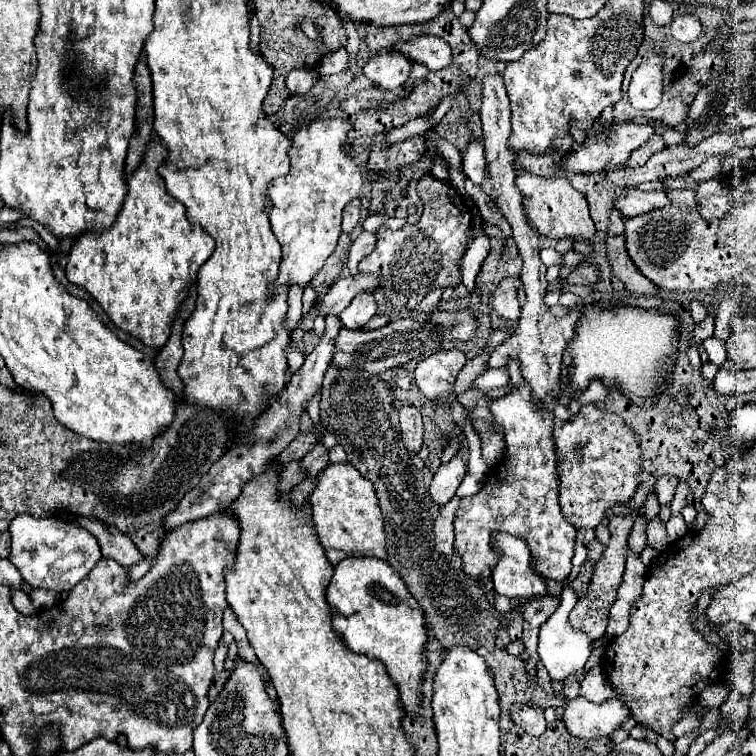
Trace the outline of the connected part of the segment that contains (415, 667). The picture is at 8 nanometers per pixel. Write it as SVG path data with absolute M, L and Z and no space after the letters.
M346 558L334 568L332 582L326 592L326 600L332 608L332 626L334 630L344 638L346 646L354 652L366 654L368 658L378 658L388 668L390 678L396 682L402 704L412 716L418 716L420 702L422 702L422 682L428 668L426 658L426 644L428 644L428 628L424 622L424 612L414 600L414 596L408 592L406 582L400 578L400 574L388 564L378 558Z

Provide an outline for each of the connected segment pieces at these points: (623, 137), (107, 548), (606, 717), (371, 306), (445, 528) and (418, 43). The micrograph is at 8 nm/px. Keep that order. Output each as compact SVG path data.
M600 118L586 130L586 140L576 148L566 154L566 158L556 164L556 168L562 168L566 172L578 172L578 174L592 174L592 172L606 172L612 168L624 166L626 158L632 154L632 150L640 148L648 138L652 136L652 126L650 124L634 124L634 122L618 122L604 126L600 124Z
M70 518L70 522L76 522L78 526L84 526L86 530L90 530L90 534L94 534L94 538L100 542L104 558L112 558L122 566L132 566L142 560L140 550L136 550L134 542L128 536L120 534L120 530L112 530L102 522L92 522L92 518Z
M584 696L568 700L562 722L576 738L602 738L620 728L628 720L628 708L622 700L608 700L602 704L590 702Z
M360 294L350 302L350 306L346 310L342 310L340 318L342 318L342 324L346 330L360 330L376 314L376 310L378 310L378 304L376 304L374 296Z
M454 496L450 502L440 506L440 514L434 522L434 538L436 538L436 550L444 554L446 558L452 556L452 544L454 544L454 514L458 510L460 496Z
M426 34L416 36L408 42L400 42L392 50L400 52L400 54L406 54L414 62L424 64L430 70L440 70L440 68L446 68L446 66L452 64L450 46L438 36L426 36Z

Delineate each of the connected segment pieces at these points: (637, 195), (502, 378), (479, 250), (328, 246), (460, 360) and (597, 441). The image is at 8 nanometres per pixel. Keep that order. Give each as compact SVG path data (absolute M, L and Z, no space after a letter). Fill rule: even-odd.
M624 188L614 198L614 208L620 210L620 214L624 218L662 208L666 204L668 204L668 198L664 192L642 192L638 188Z
M489 368L474 381L475 387L480 386L480 390L490 390L504 387L509 382L509 372L506 368Z
M478 232L474 236L474 242L468 246L468 250L466 250L464 258L462 258L462 282L470 292L474 290L474 284L476 284L474 280L476 280L476 276L480 272L480 266L482 266L484 258L486 258L488 250L490 250L488 238L482 232Z
M342 118L314 120L296 130L288 148L290 172L276 178L270 200L270 222L282 246L280 284L308 284L334 252L344 206L358 198L364 184L362 170L348 152L348 130L352 124Z
M438 350L416 366L414 380L422 394L436 402L444 396L444 392L448 392L454 386L454 380L464 364L466 356L462 350Z
M584 404L576 418L554 426L554 444L560 466L560 508L574 528L596 528L608 508L614 504L628 506L642 482L642 450L634 430L618 414L608 412L602 404Z

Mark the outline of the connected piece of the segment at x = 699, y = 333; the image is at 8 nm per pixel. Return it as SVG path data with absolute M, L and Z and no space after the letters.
M708 314L696 328L694 328L694 340L704 342L706 338L710 338L714 332L714 314Z

